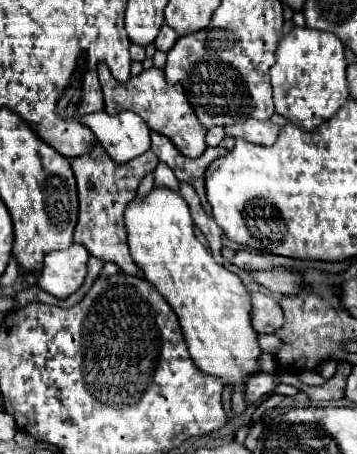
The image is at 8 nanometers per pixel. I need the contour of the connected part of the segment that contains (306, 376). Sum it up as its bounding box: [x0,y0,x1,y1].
[298,370,326,386]

